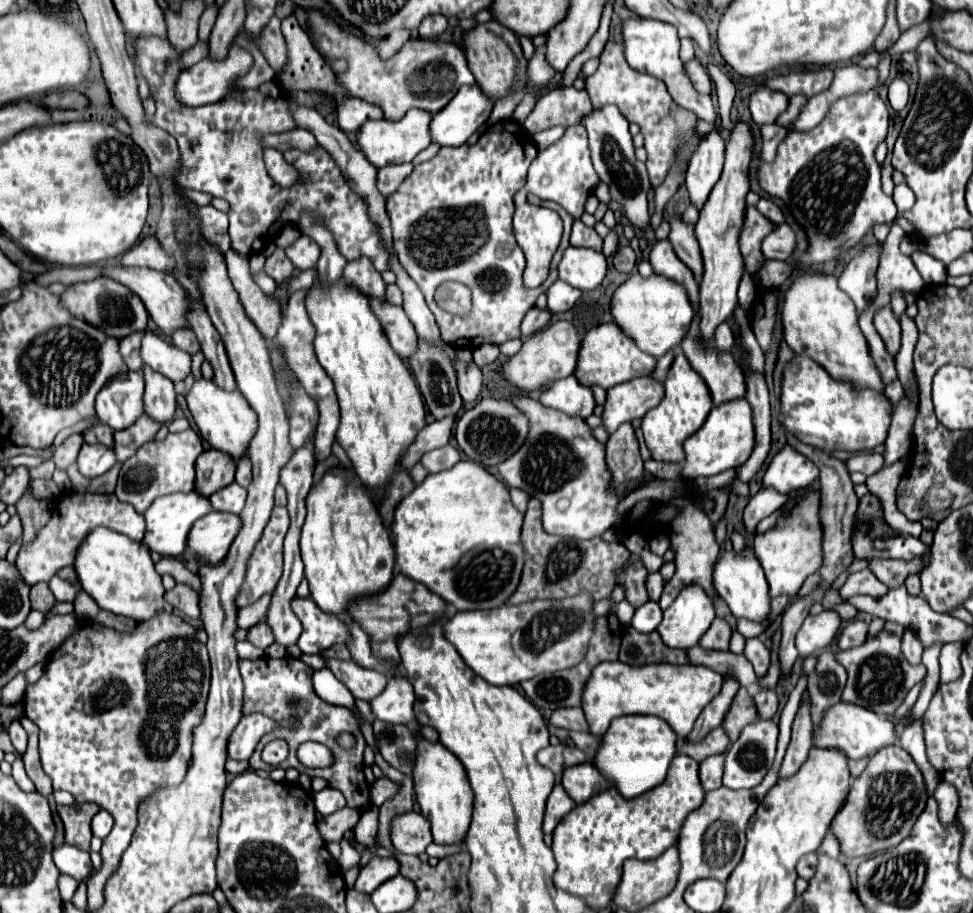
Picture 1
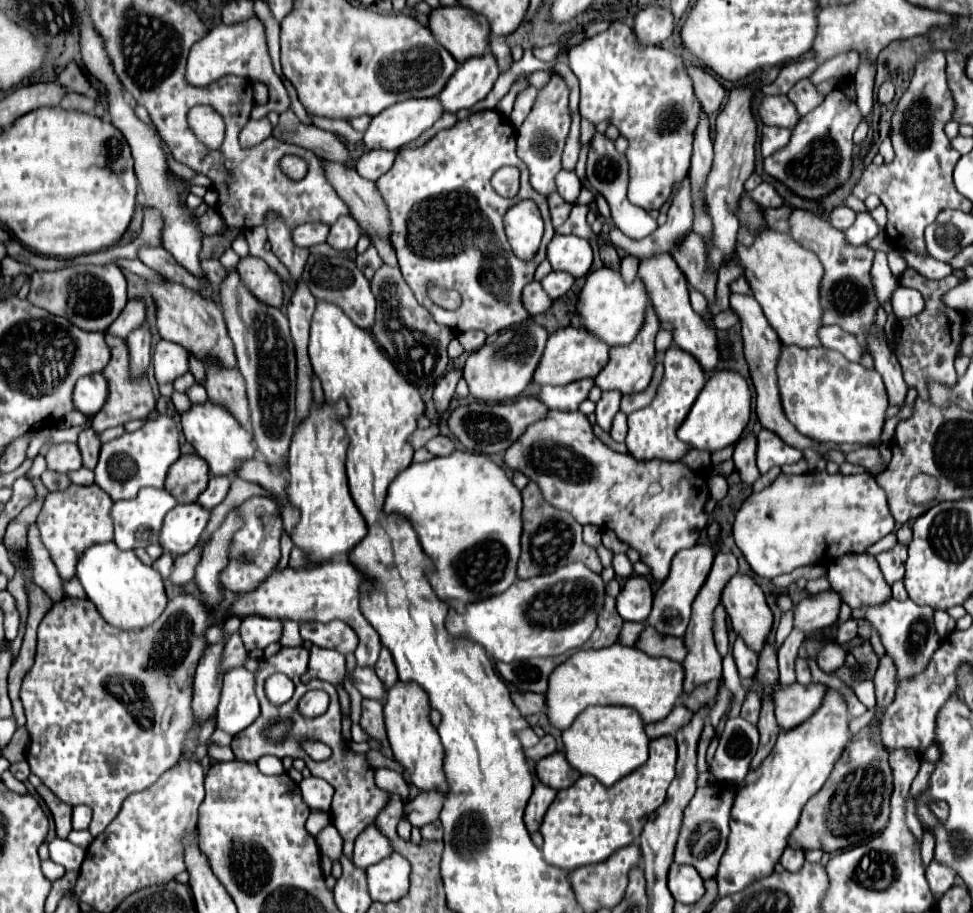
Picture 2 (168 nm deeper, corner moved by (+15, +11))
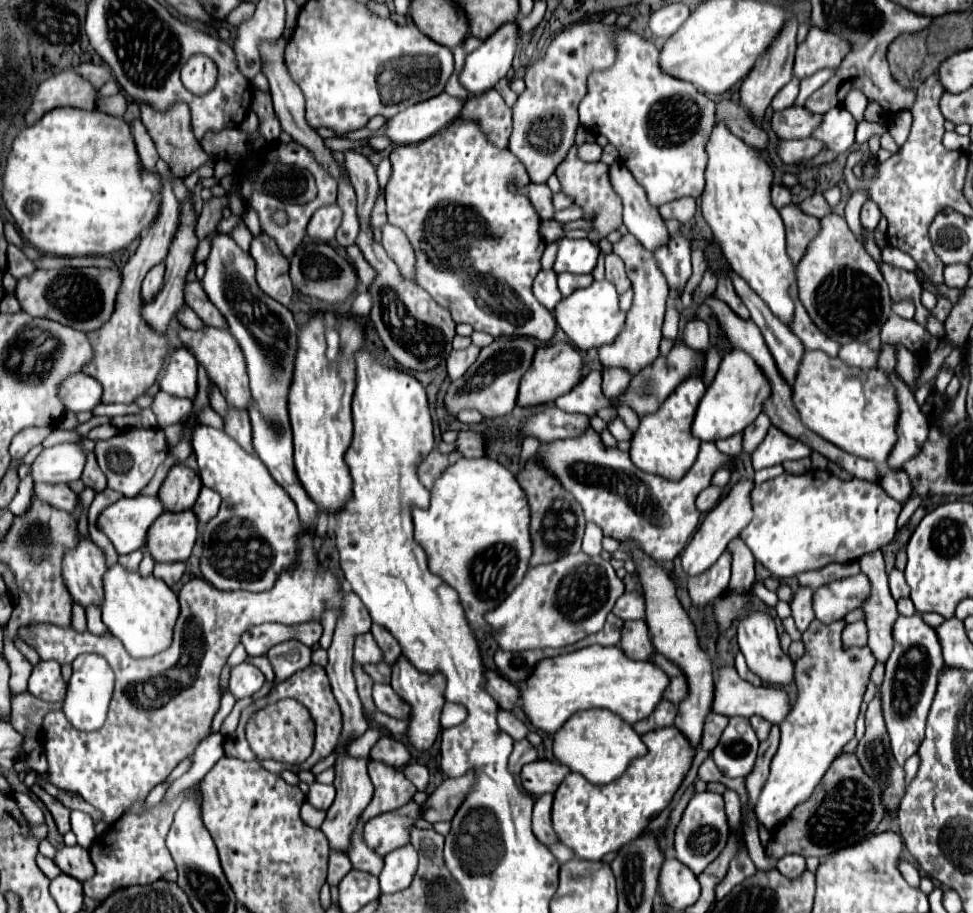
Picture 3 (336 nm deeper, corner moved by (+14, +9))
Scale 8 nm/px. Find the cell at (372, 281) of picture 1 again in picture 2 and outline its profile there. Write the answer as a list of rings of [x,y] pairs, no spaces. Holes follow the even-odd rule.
[[[352,215],[338,217],[338,221],[330,227],[328,243],[334,249],[354,249],[360,239],[360,225]]]

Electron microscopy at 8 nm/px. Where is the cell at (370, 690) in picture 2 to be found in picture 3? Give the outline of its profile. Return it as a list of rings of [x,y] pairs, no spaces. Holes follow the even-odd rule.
[[[375,683],[373,685],[373,699],[375,699],[375,705],[379,711],[383,711],[395,719],[407,719],[407,715],[409,715],[407,703],[403,703],[389,685]]]

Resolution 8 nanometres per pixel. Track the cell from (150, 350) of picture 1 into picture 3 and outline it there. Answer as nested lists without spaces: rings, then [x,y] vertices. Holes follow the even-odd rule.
[[[187,349],[169,353],[159,381],[161,391],[177,397],[195,397],[197,393],[197,361]]]

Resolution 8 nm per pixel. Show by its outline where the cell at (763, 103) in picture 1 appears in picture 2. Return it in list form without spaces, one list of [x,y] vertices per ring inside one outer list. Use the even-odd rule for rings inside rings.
[[[786,95],[764,97],[764,101],[758,107],[758,115],[764,125],[786,127],[786,129],[794,129],[800,121],[800,115],[798,115],[794,103]]]

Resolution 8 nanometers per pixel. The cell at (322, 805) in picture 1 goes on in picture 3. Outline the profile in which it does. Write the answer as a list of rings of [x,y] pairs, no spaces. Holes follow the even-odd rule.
[[[313,783],[309,787],[309,793],[307,793],[307,801],[315,807],[315,809],[323,809],[327,811],[331,807],[335,799],[335,787],[333,785],[323,785],[323,783]]]

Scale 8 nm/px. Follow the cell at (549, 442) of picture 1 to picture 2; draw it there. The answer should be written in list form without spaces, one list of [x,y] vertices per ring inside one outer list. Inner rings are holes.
[[[550,411],[548,419],[530,425],[526,433],[506,451],[504,463],[512,471],[520,469],[530,481],[538,483],[544,499],[550,505],[568,509],[576,517],[576,521],[580,521],[580,525],[598,525],[612,529],[622,543],[640,553],[640,561],[650,567],[650,573],[656,581],[664,581],[668,577],[672,557],[680,549],[696,545],[700,531],[708,523],[708,513],[704,511],[704,505],[710,497],[710,491],[702,473],[692,471],[682,461],[638,461],[630,453],[616,453],[608,449],[594,435],[592,425],[580,411]]]

